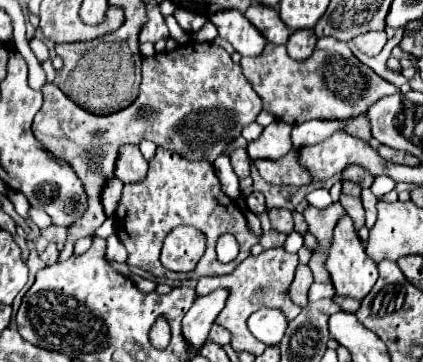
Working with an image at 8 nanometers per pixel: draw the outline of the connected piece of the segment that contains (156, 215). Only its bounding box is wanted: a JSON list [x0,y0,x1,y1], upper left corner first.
[115,147,259,279]

